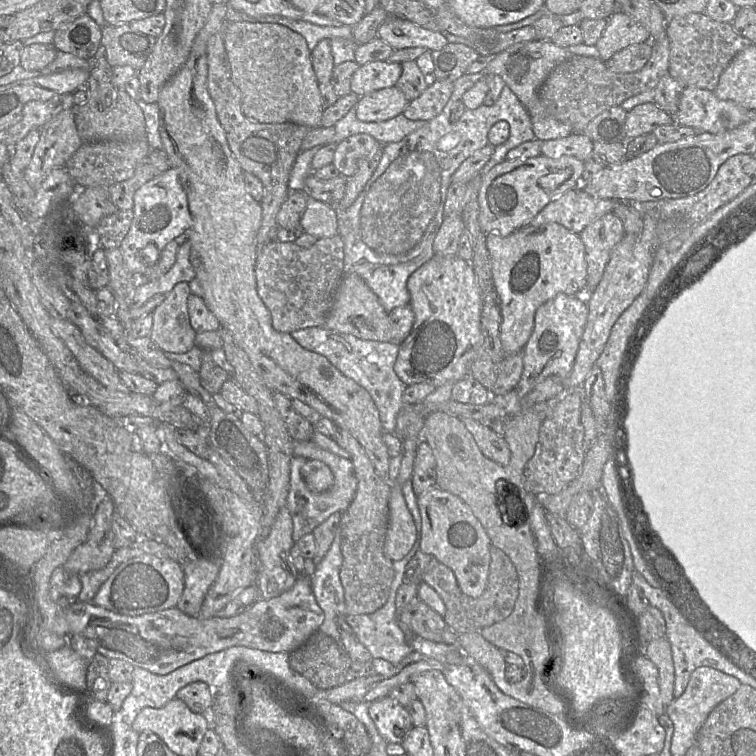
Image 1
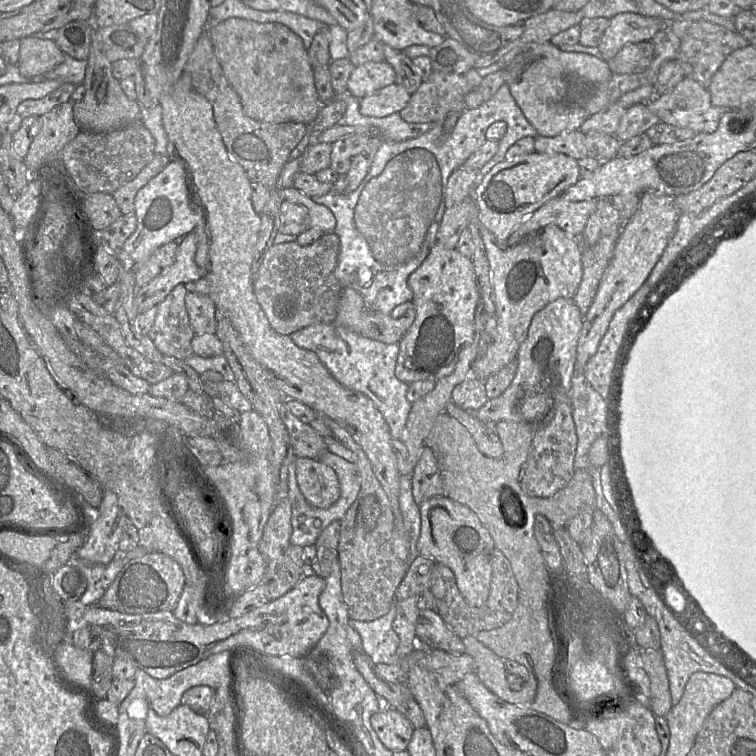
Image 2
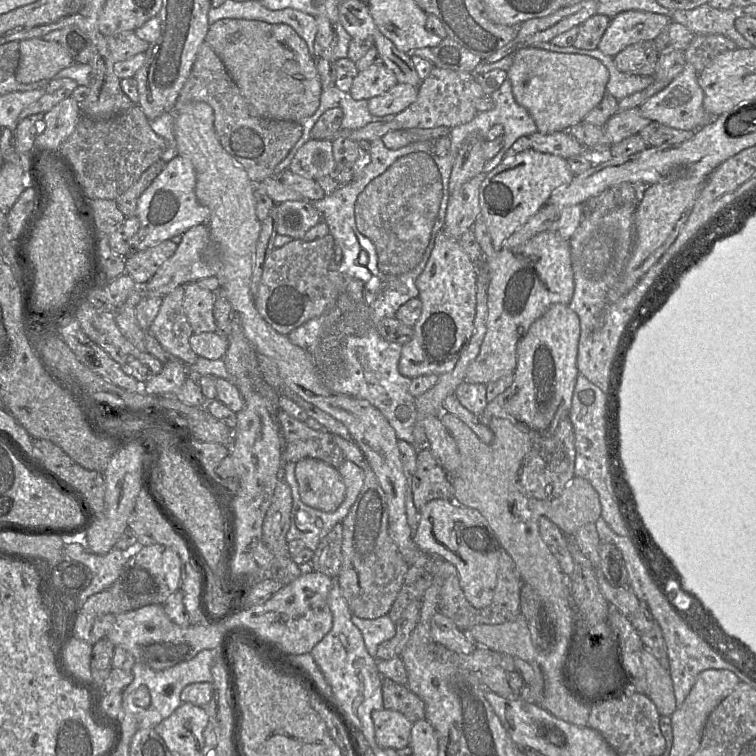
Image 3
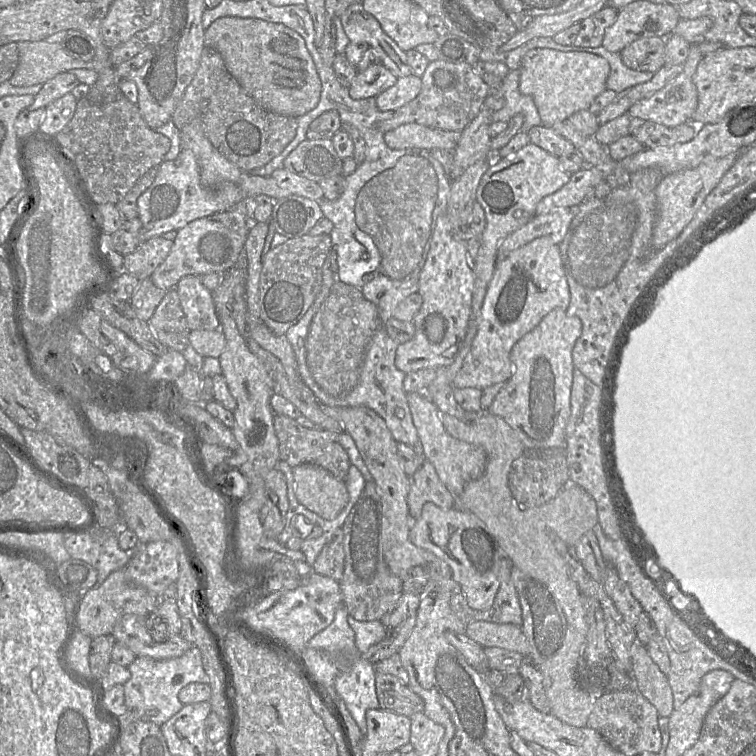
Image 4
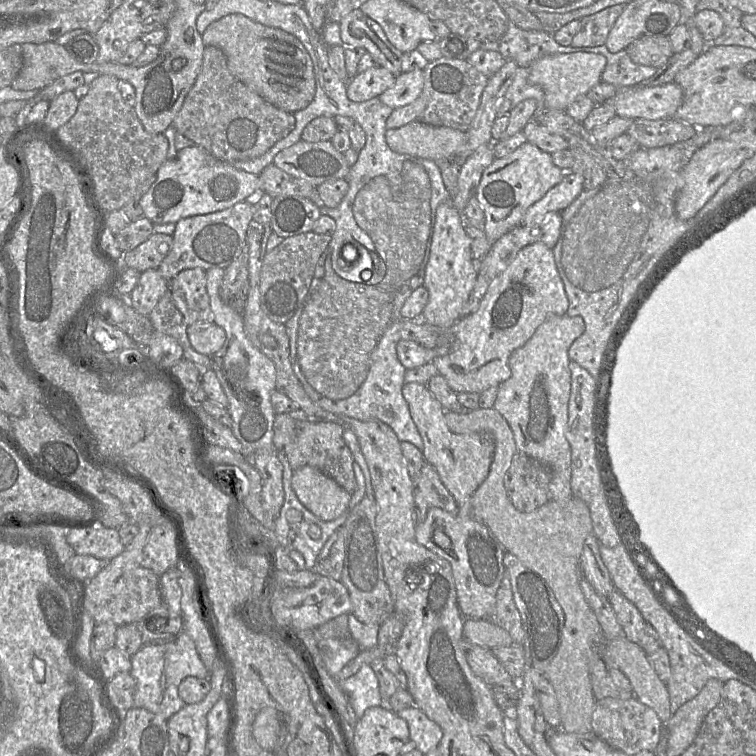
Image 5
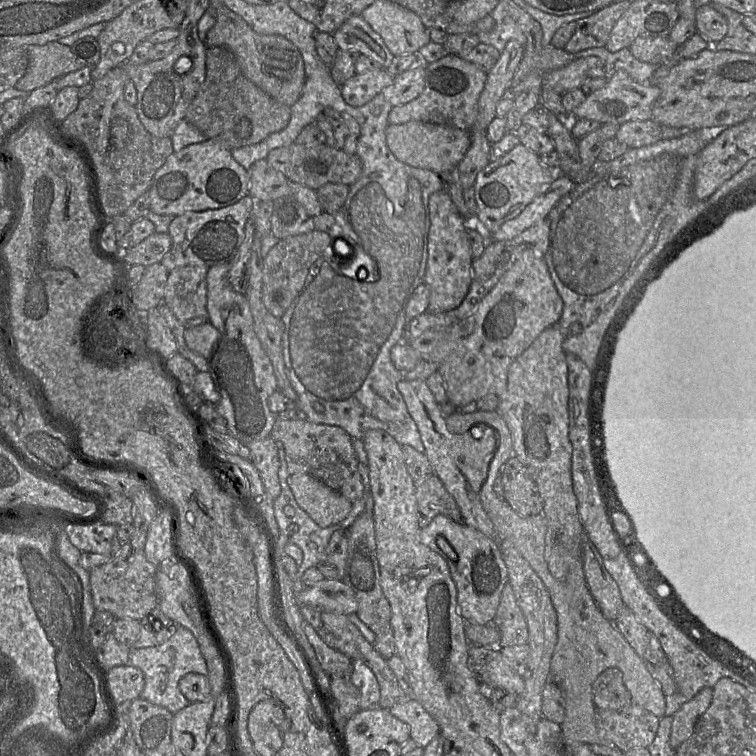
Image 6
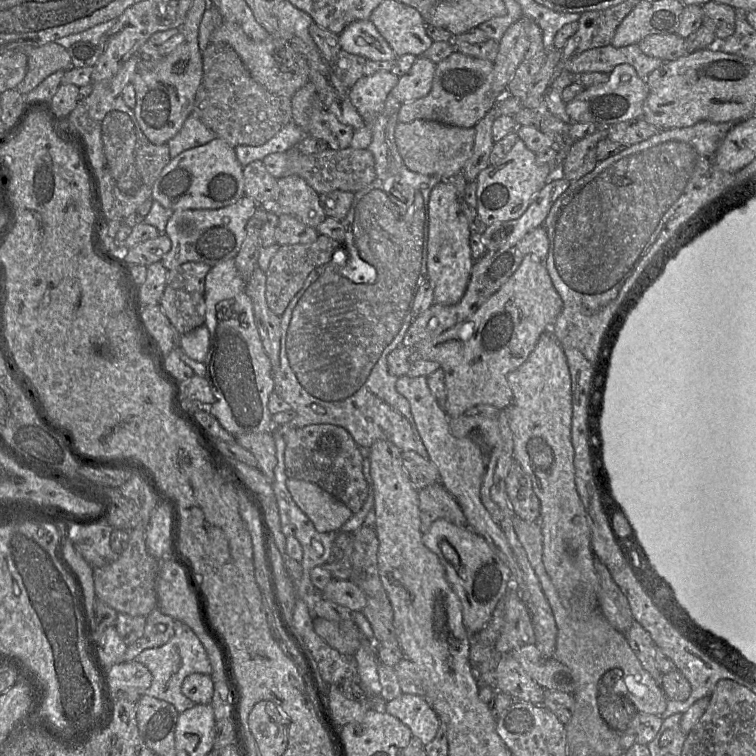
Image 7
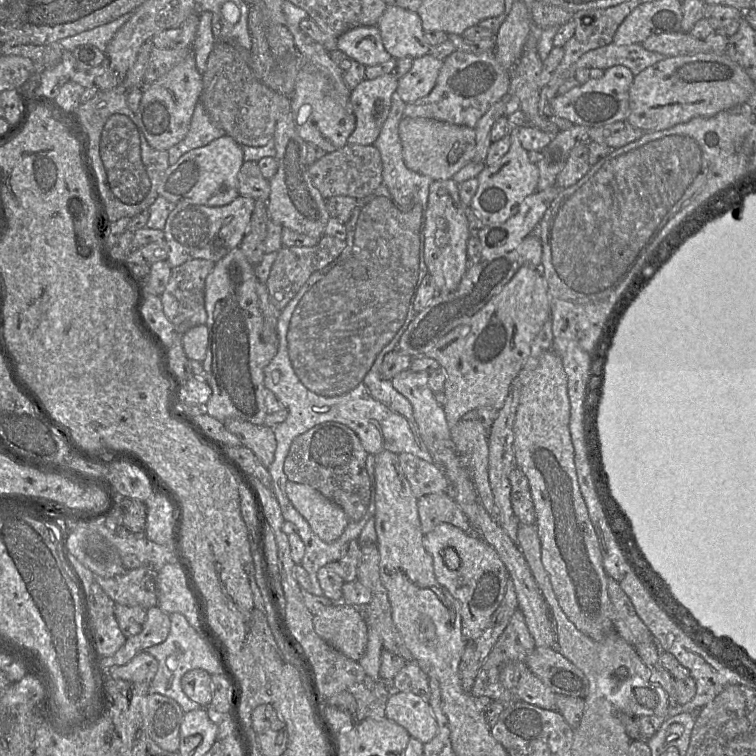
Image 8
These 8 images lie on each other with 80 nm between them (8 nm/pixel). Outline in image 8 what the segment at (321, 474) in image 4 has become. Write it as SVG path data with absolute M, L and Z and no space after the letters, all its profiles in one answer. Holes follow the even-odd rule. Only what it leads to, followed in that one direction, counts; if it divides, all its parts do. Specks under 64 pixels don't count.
M288 480L286 493L313 532L326 543L336 541L350 522L339 505L310 485Z

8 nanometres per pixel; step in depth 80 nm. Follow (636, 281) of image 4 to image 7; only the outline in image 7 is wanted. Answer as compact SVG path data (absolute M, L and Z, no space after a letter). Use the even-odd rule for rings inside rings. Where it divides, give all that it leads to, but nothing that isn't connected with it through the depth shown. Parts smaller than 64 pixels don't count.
M700 121L688 127L673 128L660 131L650 138L637 144L623 148L617 154L598 162L595 168L577 181L569 183L569 187L552 205L543 227L546 230L549 241L548 253L546 256L545 267L551 278L552 284L563 302L560 314L554 324L549 328L549 332L558 340L562 347L572 347L578 349L585 358L594 363L601 337L605 332L609 321L622 301L625 294L633 285L634 281L649 263L658 249L672 235L676 228L696 212L703 204L717 196L724 188L735 182L734 173L717 170L713 167L714 154L722 142L727 132L734 126L731 122L709 122Z

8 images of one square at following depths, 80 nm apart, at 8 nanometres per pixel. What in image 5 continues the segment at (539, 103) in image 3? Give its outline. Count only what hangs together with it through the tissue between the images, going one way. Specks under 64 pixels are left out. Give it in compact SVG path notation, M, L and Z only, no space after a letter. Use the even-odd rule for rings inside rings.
M590 52L555 53L538 58L529 67L529 82L544 92L546 110L565 111L579 96L587 95L600 83L607 60L602 54Z

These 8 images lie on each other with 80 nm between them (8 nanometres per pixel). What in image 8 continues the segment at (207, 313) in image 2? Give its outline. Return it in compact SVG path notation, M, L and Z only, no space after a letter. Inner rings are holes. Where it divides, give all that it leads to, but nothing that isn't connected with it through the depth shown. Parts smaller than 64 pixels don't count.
M192 259L172 268L168 284L161 294L161 302L164 314L173 324L177 333L184 334L192 327L206 323L205 281L214 266L215 262L211 260Z

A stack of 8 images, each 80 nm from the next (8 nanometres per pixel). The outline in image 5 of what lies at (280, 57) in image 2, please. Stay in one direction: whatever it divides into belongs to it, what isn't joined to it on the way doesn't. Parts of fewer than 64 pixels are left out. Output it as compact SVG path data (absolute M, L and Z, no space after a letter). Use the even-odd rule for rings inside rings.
M229 14L211 23L202 34L202 41L205 46L221 49L226 56L229 71L277 108L295 113L312 102L316 92L313 62L304 45L292 34L264 26L242 14Z

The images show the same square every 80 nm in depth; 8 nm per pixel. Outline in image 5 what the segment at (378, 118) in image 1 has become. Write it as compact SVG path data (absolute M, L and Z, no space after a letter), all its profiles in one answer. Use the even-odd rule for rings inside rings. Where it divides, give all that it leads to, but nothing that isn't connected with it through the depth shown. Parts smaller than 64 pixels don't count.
M415 69L410 72L402 72L396 76L394 85L378 97L383 104L395 109L415 101L420 96L423 86L423 70Z

